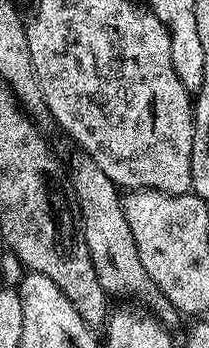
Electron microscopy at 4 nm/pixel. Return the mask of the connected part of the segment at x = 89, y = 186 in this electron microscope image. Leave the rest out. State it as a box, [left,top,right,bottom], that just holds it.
[68,150,168,314]

